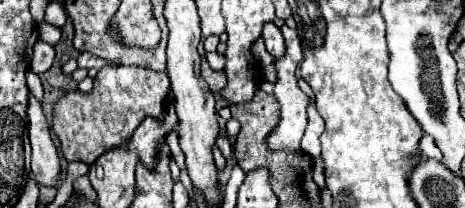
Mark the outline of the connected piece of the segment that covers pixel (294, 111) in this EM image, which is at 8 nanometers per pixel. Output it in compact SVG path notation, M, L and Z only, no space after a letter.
M283 26L281 32L285 38L285 54L275 60L277 80L275 80L275 92L273 92L281 104L281 120L277 124L277 130L273 130L273 136L269 136L269 146L273 150L279 150L279 148L281 150L297 150L297 148L301 148L299 142L301 142L301 136L307 126L307 96L297 86L297 80L295 80L295 70L303 58L303 52L301 52L301 40L295 30L291 30L289 26Z

